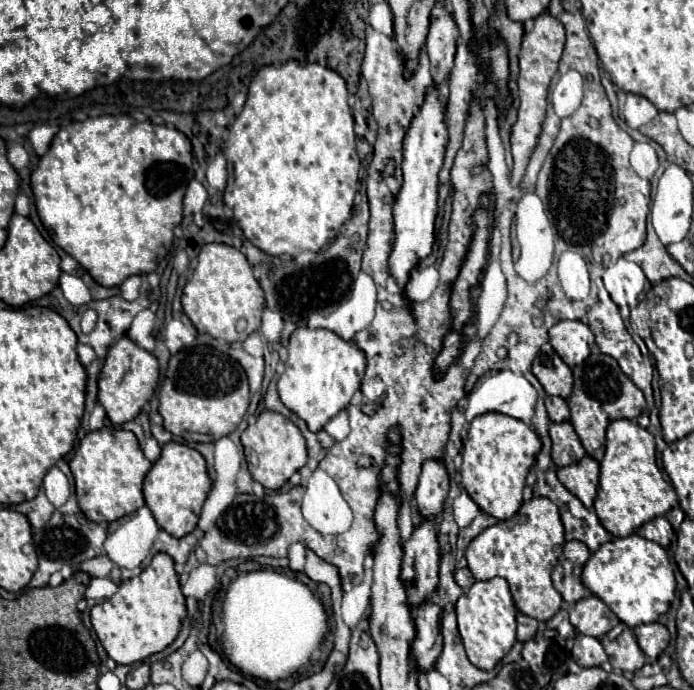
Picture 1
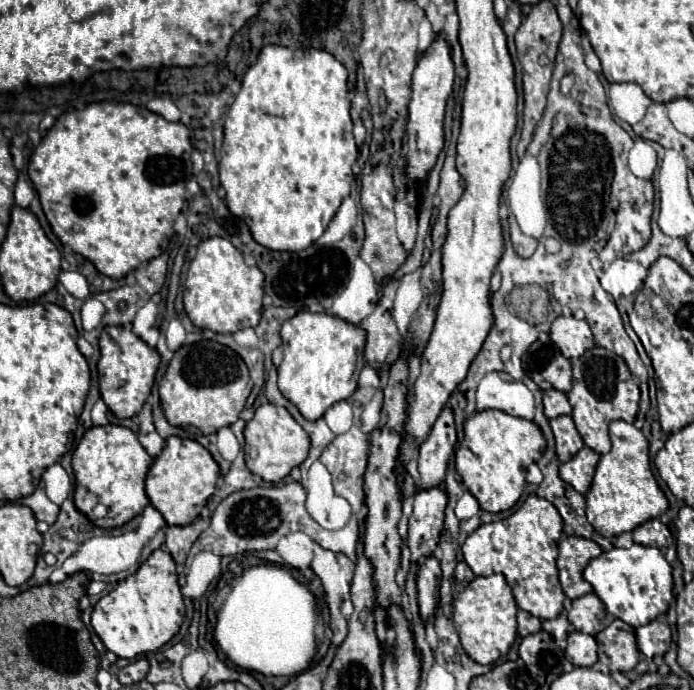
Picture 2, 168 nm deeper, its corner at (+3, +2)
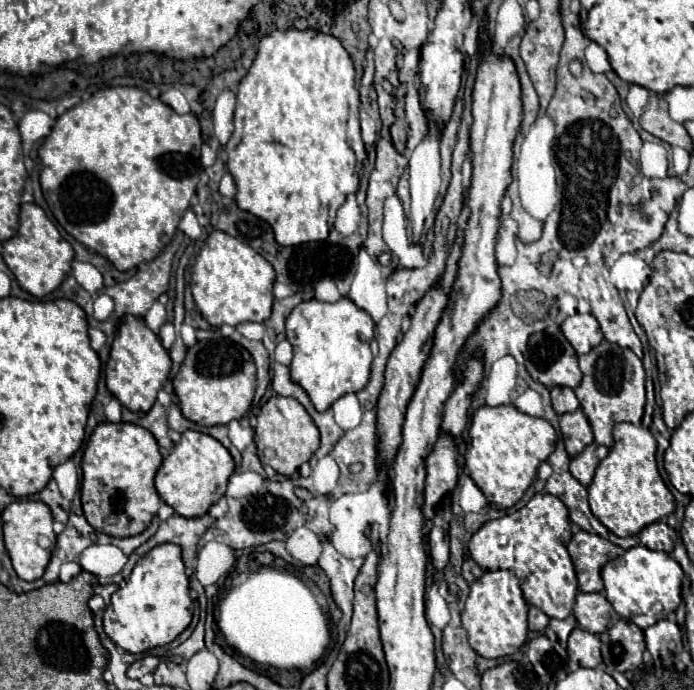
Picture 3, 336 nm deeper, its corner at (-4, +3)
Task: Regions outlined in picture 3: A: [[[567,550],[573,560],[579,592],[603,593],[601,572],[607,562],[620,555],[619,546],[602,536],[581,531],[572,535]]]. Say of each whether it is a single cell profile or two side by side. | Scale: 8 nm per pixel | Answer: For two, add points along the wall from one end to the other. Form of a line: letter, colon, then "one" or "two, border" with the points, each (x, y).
A: one

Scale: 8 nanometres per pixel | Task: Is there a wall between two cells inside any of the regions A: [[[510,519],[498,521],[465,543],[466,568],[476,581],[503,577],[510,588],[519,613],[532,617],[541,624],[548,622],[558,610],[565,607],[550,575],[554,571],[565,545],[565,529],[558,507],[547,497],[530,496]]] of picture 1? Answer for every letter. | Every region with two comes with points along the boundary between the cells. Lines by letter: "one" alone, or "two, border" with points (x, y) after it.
A: one

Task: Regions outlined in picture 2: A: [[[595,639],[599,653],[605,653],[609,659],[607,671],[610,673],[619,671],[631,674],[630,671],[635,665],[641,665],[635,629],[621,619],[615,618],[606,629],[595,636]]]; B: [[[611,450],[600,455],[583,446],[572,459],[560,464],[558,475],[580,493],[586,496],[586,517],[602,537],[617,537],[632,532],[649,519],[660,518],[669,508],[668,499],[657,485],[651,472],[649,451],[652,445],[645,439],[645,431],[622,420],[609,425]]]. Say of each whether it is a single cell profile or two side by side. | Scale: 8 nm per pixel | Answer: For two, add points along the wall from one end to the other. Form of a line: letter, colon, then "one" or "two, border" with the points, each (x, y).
A: one
B: two, border (600, 455), (592, 476), (586, 496)

